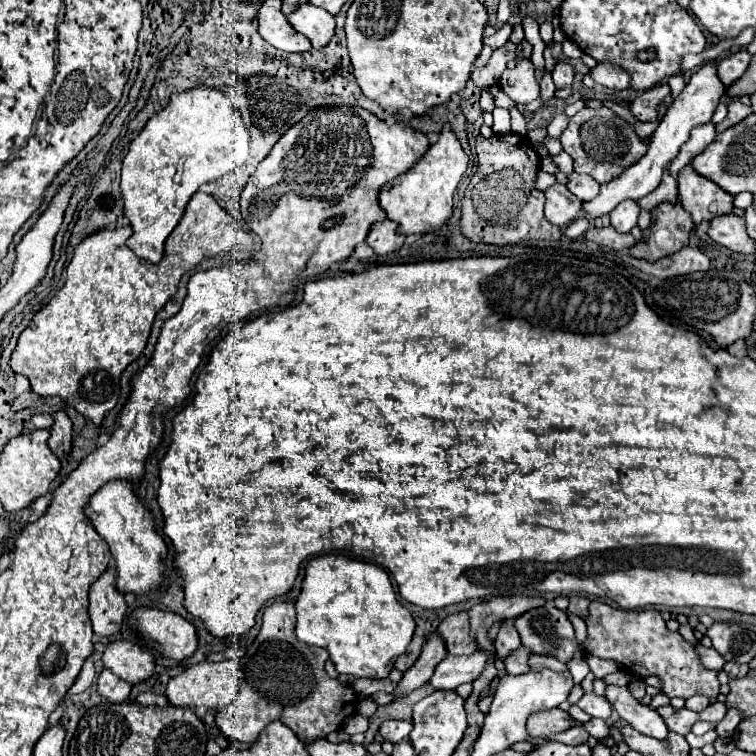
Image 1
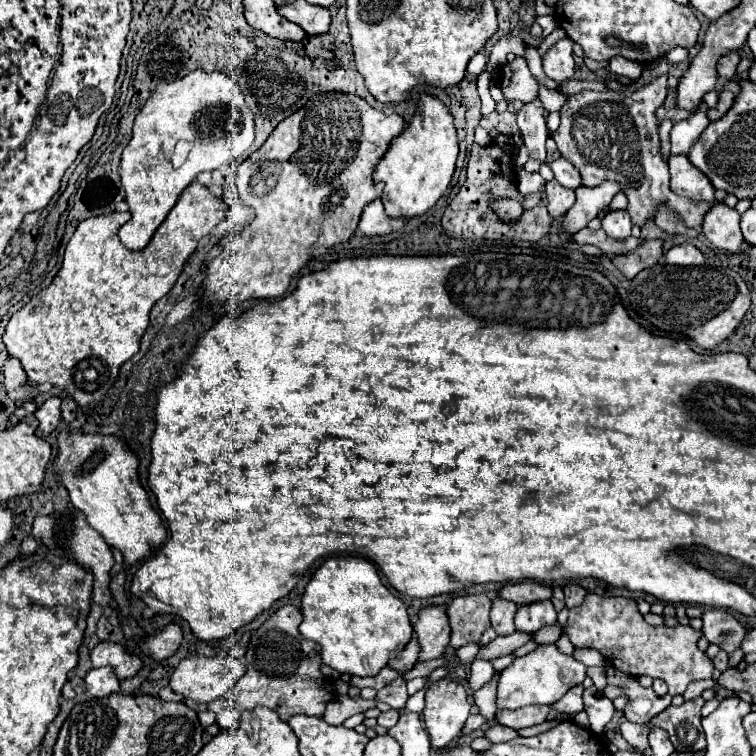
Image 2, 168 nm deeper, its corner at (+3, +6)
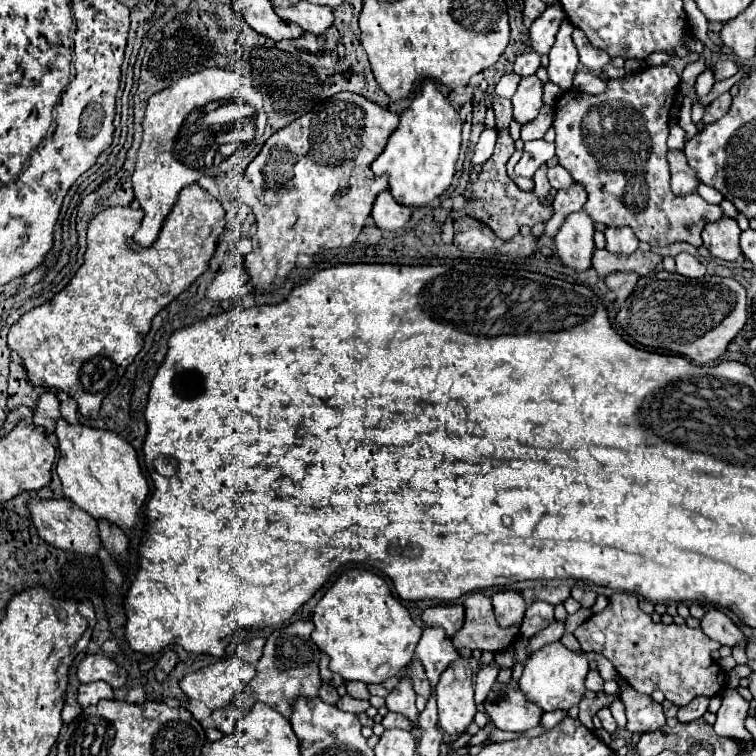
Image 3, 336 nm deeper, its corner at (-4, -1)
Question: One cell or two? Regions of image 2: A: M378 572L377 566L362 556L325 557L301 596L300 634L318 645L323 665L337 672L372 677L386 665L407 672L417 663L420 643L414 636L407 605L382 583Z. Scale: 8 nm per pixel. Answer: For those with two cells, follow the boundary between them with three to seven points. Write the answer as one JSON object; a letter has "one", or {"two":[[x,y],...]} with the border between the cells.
{"A":{"two":[[414,636],[400,650],[387,664]]}}

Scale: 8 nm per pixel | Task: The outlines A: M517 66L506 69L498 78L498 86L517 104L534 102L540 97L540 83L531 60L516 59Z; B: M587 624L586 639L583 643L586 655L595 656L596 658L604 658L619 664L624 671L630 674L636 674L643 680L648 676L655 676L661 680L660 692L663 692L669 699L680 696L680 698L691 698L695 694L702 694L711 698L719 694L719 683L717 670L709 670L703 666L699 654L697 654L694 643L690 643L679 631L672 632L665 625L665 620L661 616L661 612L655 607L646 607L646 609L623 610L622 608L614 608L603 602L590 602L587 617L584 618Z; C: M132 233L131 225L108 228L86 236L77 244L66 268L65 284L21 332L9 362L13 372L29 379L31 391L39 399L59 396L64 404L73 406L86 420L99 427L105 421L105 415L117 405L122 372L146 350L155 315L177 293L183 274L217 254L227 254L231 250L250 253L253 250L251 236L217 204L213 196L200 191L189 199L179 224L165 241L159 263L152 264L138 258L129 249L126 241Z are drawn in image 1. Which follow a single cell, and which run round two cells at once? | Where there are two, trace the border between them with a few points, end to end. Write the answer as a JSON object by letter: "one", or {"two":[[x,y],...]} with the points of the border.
{"A":"one","B":"one","C":"one"}

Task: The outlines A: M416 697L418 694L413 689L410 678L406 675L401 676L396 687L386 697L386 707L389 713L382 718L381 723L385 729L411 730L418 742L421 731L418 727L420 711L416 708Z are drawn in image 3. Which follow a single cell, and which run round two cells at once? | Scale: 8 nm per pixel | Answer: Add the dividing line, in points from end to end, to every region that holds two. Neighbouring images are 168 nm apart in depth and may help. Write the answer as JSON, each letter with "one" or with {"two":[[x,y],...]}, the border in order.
{"A":{"two":[[389,711],[404,714],[411,722],[411,729]]}}

